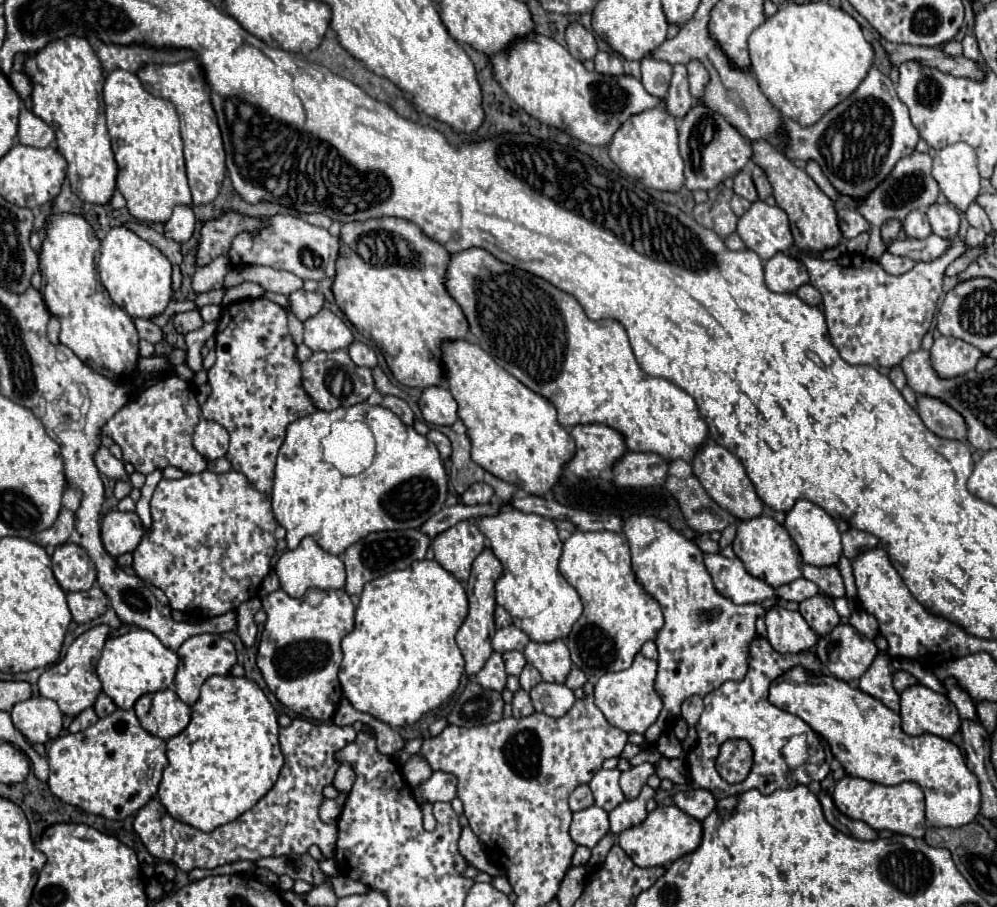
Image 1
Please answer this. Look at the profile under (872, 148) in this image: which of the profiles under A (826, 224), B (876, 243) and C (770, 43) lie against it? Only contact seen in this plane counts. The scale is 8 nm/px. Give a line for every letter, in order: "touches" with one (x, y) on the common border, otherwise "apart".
A: touches (788, 157)
B: touches (881, 182)
C: touches (842, 100)

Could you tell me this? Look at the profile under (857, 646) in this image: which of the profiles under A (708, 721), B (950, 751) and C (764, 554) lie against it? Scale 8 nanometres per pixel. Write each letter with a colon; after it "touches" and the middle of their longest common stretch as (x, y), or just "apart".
A: touches (819, 660)
B: touches (839, 678)
C: apart

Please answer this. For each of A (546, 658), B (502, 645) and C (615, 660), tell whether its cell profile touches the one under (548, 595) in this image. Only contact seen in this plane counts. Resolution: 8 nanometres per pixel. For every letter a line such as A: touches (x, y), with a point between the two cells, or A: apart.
A: touches (548, 641)
B: touches (522, 630)
C: touches (572, 586)

